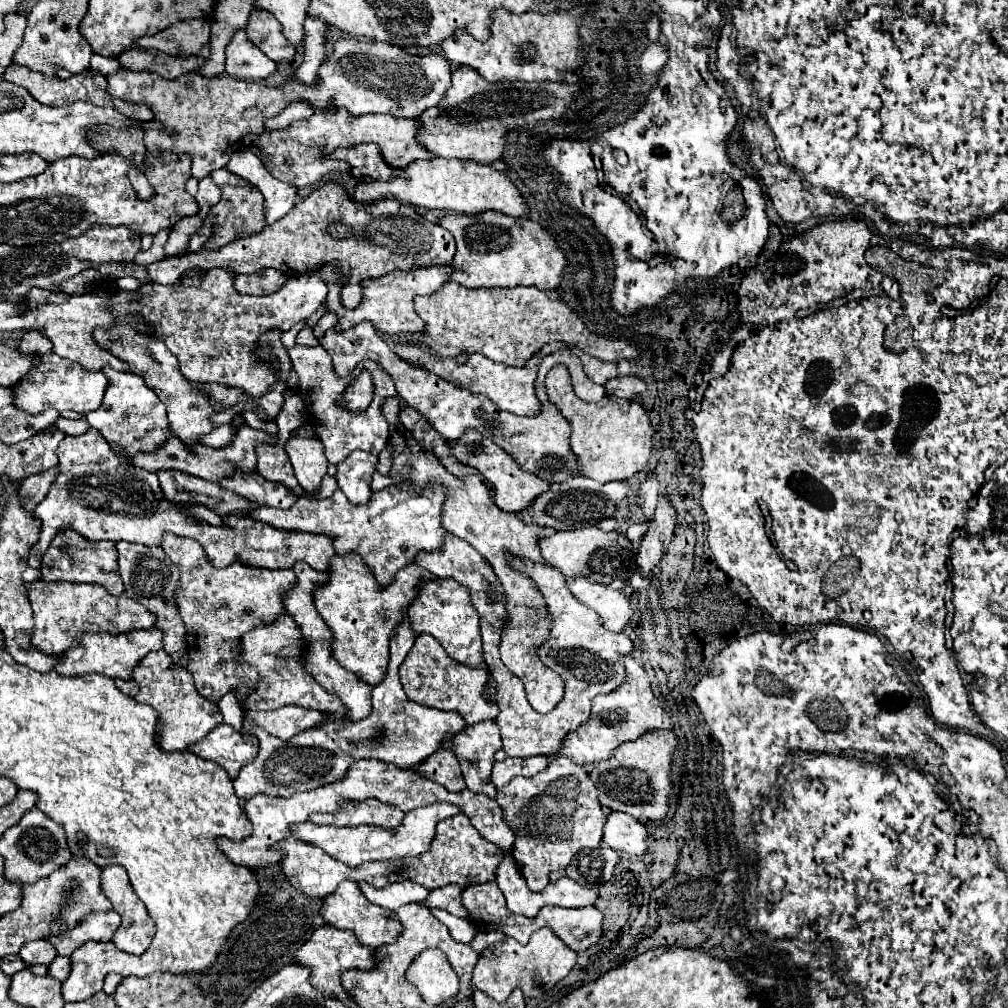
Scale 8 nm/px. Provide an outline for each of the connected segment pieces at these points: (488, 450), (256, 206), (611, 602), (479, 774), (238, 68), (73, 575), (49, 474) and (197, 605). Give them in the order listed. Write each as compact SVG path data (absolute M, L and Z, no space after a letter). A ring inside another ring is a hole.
M466 432L460 440L450 442L450 446L452 446L452 452L454 452L454 456L456 456L458 460L462 460L464 464L476 468L476 470L490 482L490 486L492 486L492 490L494 490L494 494L496 494L496 496L494 496L494 502L496 502L496 506L498 506L500 510L504 510L504 512L514 514L514 512L522 512L522 510L530 508L532 502L534 502L542 492L546 492L546 490L550 488L548 482L544 482L542 478L534 476L532 472L524 472L510 456L506 456L506 452L504 452L500 446L492 444L492 440L484 438L484 436L478 434L478 432Z
M234 186L222 188L222 198L220 198L220 202L214 204L214 208L210 208L210 212L208 212L202 228L200 228L194 236L190 236L186 250L184 250L182 254L178 254L178 256L194 254L194 252L200 252L200 250L212 250L212 252L214 252L214 250L220 250L220 248L226 246L226 244L230 244L230 242L236 240L238 236L250 236L250 234L262 232L262 230L268 226L268 224L266 224L266 214L264 214L264 202L266 202L266 200L264 200L264 196L262 196L262 192L260 192L258 188L234 188Z
M586 578L568 580L568 588L582 604L598 612L606 630L622 632L630 624L632 608L620 590L610 590L608 586L588 582Z
M494 720L472 724L454 736L452 752L456 754L466 786L472 792L496 798L490 772L494 766L494 754L500 750L500 744L500 730Z
M238 30L226 46L226 74L232 78L268 78L276 70L276 62L264 56L254 44L250 44L244 30Z
M72 528L58 532L54 540L50 542L44 560L42 560L42 578L50 582L84 582L84 584L100 584L108 588L110 594L120 596L124 592L124 584L118 572L118 552L116 552L116 542L90 542L78 532L72 532Z
M58 466L48 468L46 472L40 472L40 474L34 474L34 476L28 476L26 480L22 480L20 496L24 500L26 510L32 512L46 498L48 488L56 480L56 476L58 476Z
M164 534L162 548L180 570L180 586L176 604L184 624L188 626L188 664L198 694L210 702L220 702L224 694L234 692L242 702L258 682L258 670L240 660L242 636L262 624L272 624L278 616L286 614L284 596L296 586L294 570L260 570L244 564L228 568L214 568L206 560L206 552L196 540Z

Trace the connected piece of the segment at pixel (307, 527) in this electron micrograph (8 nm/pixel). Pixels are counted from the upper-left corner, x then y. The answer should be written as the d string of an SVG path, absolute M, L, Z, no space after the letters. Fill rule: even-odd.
M402 484L402 488L388 486L374 494L366 506L354 506L346 496L336 490L326 500L308 500L298 498L296 504L288 510L276 508L258 508L252 512L238 512L254 516L262 522L268 522L284 530L300 530L312 534L326 534L334 538L336 552L348 554L356 552L372 568L380 584L390 584L398 568L416 560L420 552L432 552L442 546L446 530L442 528L442 506L446 492L442 486L432 488L414 488L412 484Z

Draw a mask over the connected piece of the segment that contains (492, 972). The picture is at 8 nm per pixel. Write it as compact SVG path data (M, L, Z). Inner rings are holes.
M540 928L532 934L530 942L524 946L514 942L514 938L506 938L498 944L488 946L472 972L472 982L486 996L496 1002L504 1002L512 990L520 988L526 998L536 998L550 990L558 980L566 978L572 966L576 964L576 952L572 952L550 928Z

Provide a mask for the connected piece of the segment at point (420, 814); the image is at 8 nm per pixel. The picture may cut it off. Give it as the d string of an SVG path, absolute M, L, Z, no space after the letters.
M438 802L438 804L432 804L432 806L422 806L422 808L406 812L402 828L394 828L394 832L390 832L388 828L384 830L384 828L376 828L376 826L338 828L338 826L318 826L318 824L312 824L312 822L296 824L292 828L292 832L294 832L294 838L310 842L310 844L322 848L324 852L328 852L336 860L342 860L348 866L358 866L358 864L364 864L364 862L390 860L390 858L406 858L406 856L418 856L418 854L426 852L430 848L432 838L434 838L436 824L440 820L456 816L460 812L462 810L456 804Z

